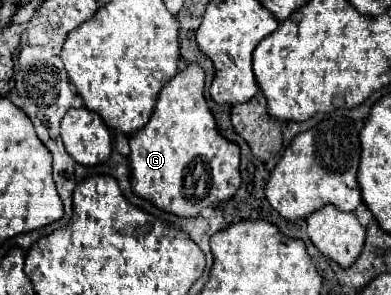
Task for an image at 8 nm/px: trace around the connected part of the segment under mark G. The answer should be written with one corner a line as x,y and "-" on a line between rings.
190,63
184,71
172,77
156,101
150,121
130,135
130,169
134,193
152,201
156,207
182,217
196,217
204,207
216,207
228,201
240,189
240,147
220,135
216,119
204,97
206,71

